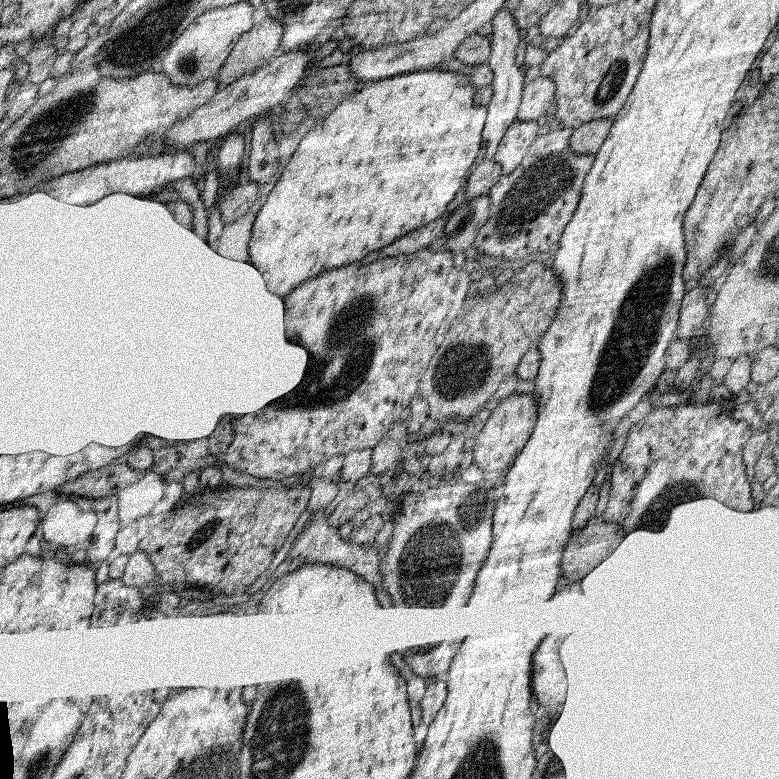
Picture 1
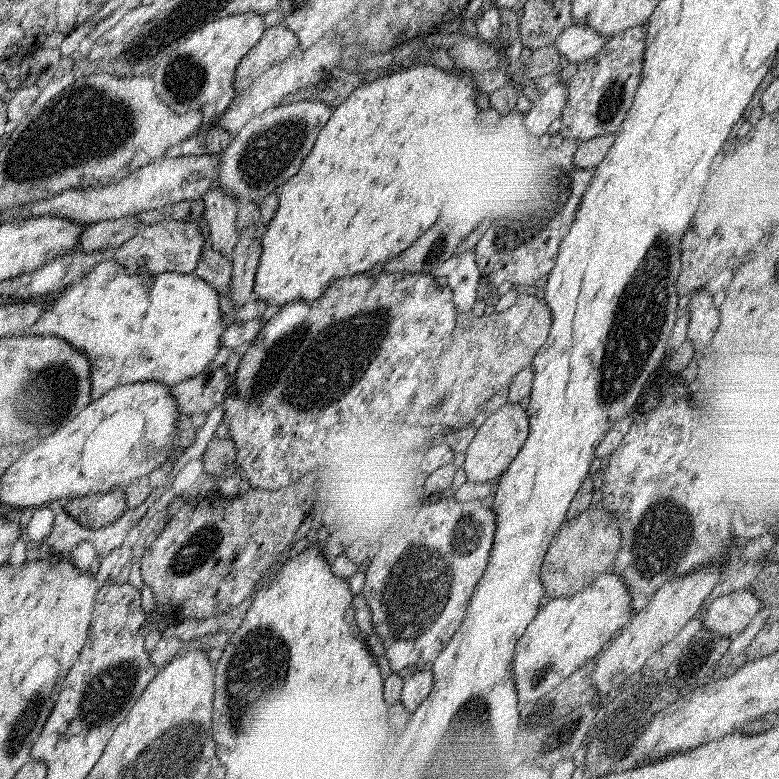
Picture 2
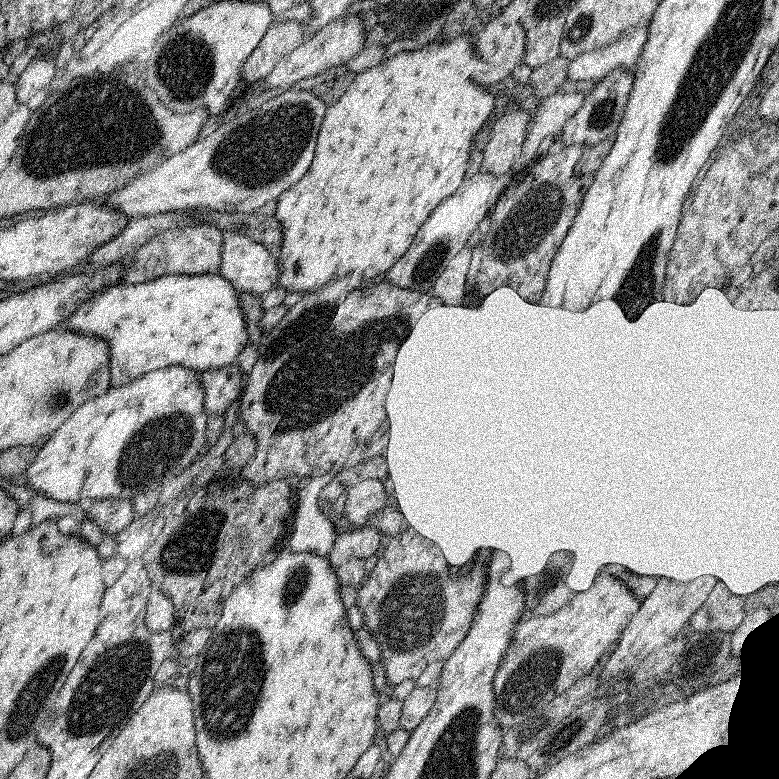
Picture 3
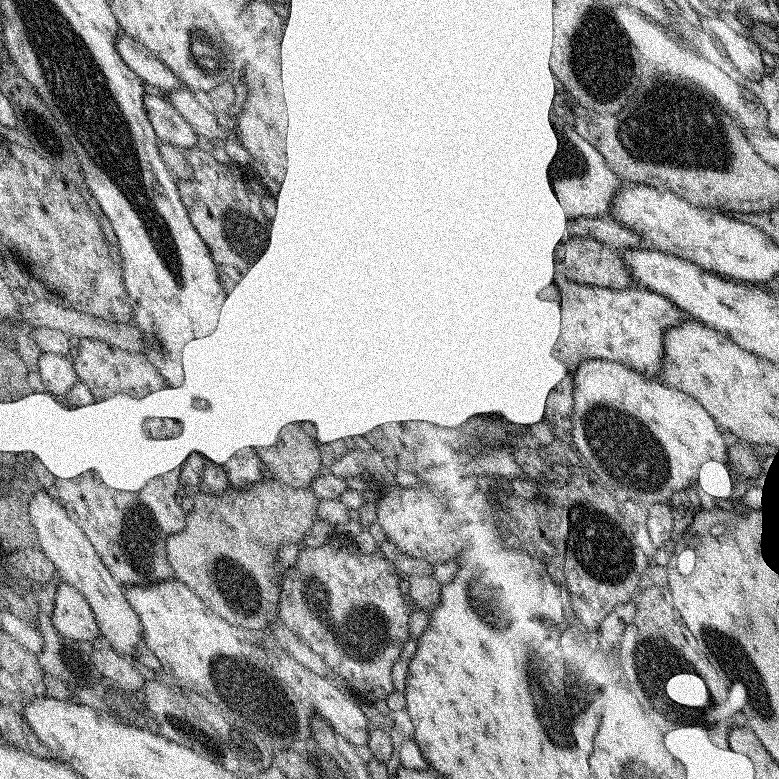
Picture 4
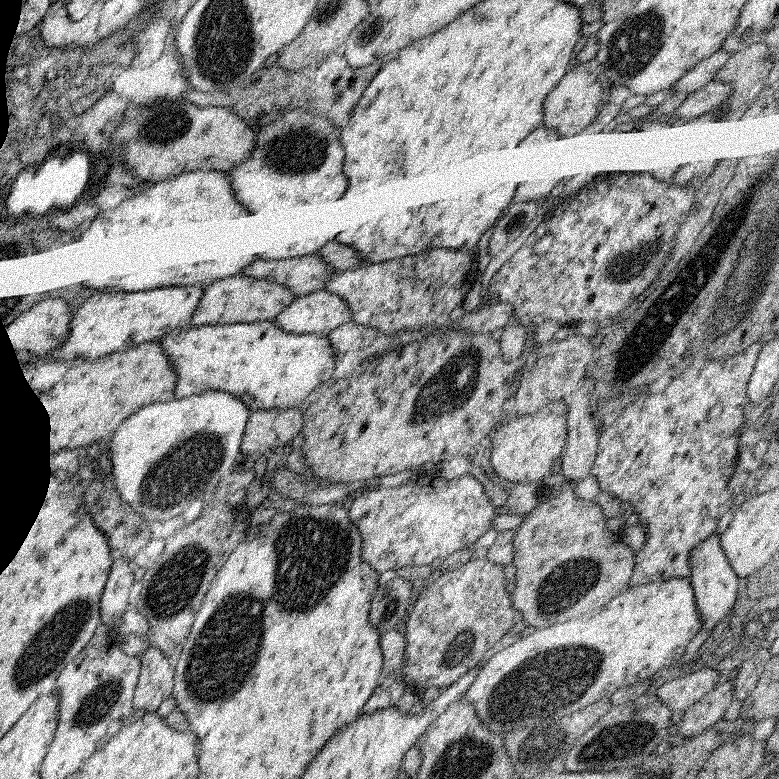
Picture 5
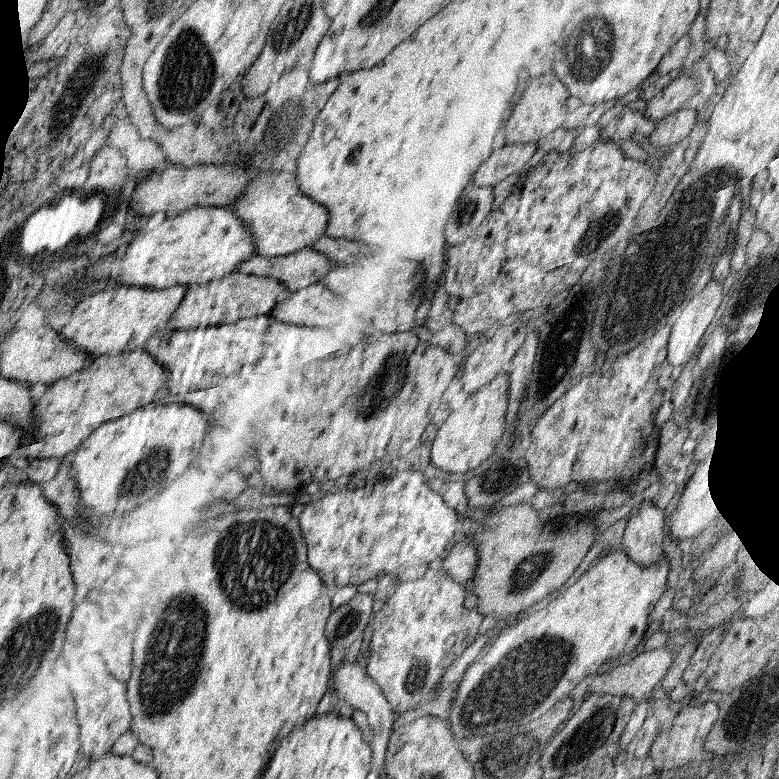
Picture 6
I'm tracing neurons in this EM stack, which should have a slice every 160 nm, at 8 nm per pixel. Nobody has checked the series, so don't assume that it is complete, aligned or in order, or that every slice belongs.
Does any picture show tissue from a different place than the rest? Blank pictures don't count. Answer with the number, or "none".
none

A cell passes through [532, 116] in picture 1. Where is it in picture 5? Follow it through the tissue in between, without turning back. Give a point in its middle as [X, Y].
[703, 71]

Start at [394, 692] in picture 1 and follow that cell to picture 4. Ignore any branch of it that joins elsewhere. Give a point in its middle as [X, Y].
[506, 700]

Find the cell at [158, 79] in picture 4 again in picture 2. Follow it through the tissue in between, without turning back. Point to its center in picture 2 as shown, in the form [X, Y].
[576, 43]

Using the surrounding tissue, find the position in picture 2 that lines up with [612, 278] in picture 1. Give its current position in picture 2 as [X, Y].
[609, 295]

